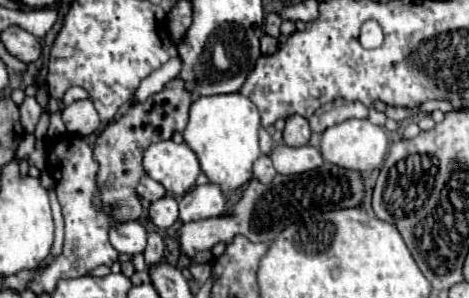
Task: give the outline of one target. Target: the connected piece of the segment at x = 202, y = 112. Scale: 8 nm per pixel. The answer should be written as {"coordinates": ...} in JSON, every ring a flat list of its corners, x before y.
{"coordinates":[[236,92,236,94,220,94,220,96,200,96,190,106,190,118,188,118,188,124,186,124,186,130,182,132,182,136,184,136,184,142,198,156,200,168,206,174,206,178,212,184,220,186,222,192,234,192,252,180,252,164,256,158,262,156,262,152,258,148,258,128,260,128,258,108,246,96]]}

